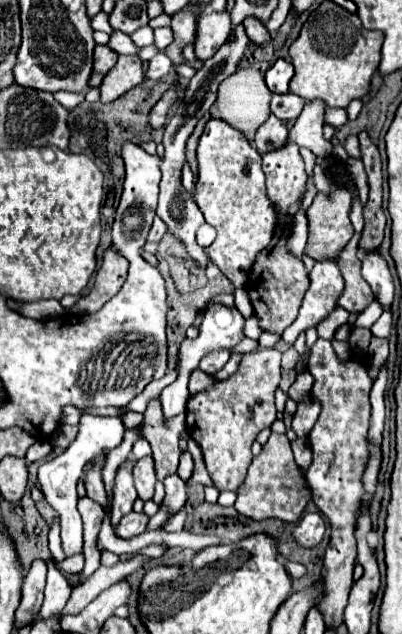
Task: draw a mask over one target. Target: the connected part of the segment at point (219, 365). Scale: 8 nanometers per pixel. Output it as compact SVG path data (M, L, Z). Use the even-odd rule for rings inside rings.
M221 349L221 351L213 351L213 353L209 353L209 355L205 355L205 357L201 359L199 369L203 369L203 371L209 373L209 375L215 375L217 371L221 371L221 369L225 367L227 359L229 359L229 353L227 353L225 349Z

